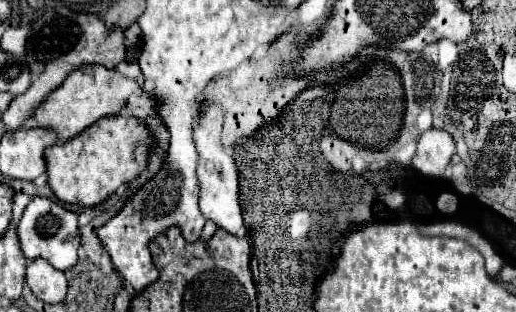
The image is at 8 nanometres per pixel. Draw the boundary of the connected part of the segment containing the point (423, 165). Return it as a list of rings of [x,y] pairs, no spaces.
[[[427,129],[417,141],[417,153],[413,157],[413,167],[429,177],[443,175],[449,165],[455,147],[453,137],[443,129]]]

